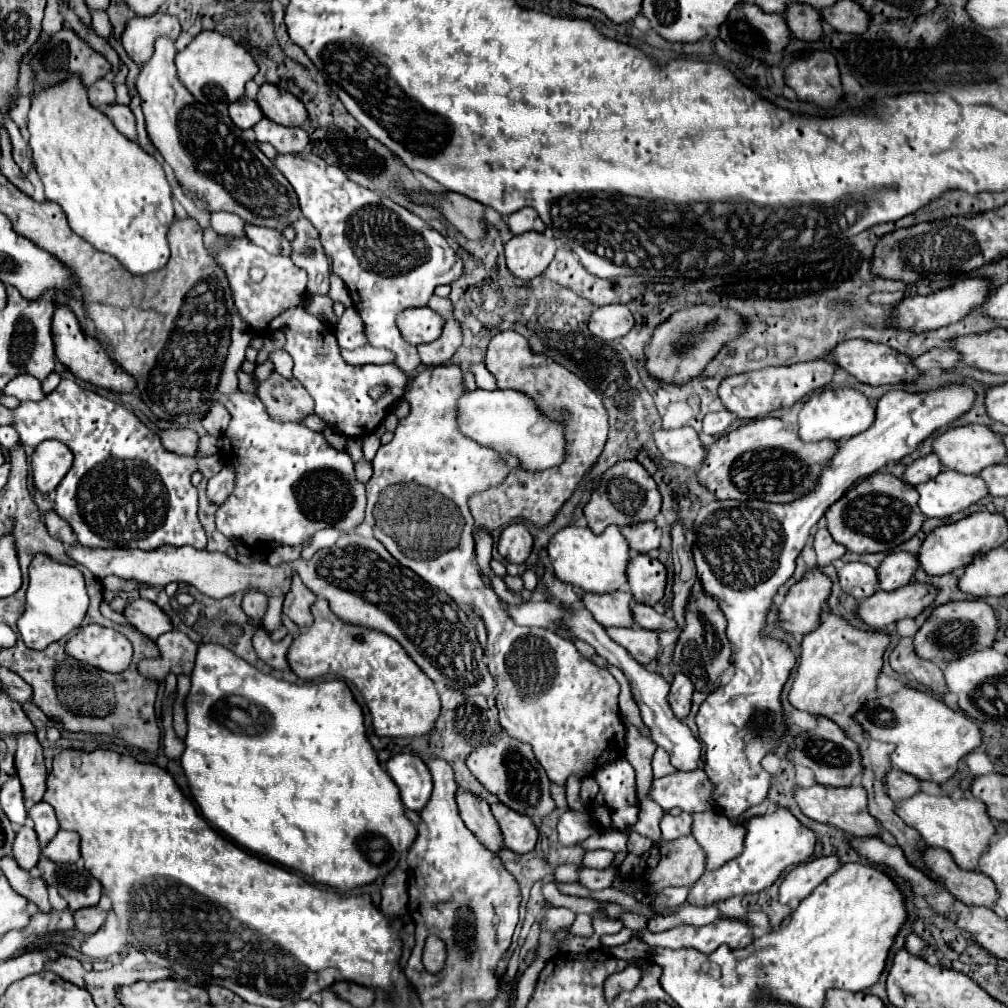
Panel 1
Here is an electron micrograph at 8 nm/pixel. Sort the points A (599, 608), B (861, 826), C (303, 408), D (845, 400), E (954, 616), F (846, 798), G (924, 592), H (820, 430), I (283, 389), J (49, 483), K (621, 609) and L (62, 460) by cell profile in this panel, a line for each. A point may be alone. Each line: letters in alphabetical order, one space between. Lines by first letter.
A K
B F
C I
D H
E
G
J L

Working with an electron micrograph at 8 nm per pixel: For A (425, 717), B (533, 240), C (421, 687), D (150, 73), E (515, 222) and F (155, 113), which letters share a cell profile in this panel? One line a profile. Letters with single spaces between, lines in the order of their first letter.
A C
B
D F
E

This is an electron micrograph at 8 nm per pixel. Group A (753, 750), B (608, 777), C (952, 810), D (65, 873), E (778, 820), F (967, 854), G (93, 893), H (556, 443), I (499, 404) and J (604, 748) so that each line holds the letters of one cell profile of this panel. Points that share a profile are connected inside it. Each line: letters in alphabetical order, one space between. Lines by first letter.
A
B
C F
D G
E
H I
J

